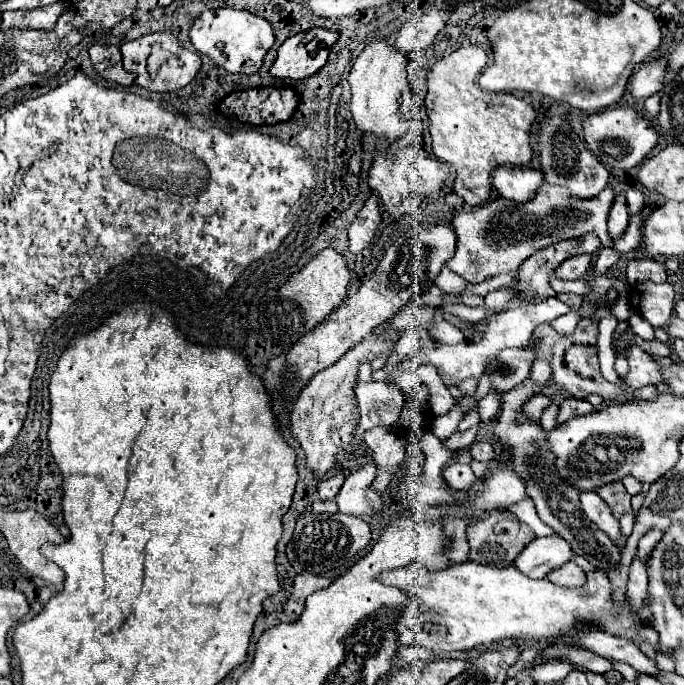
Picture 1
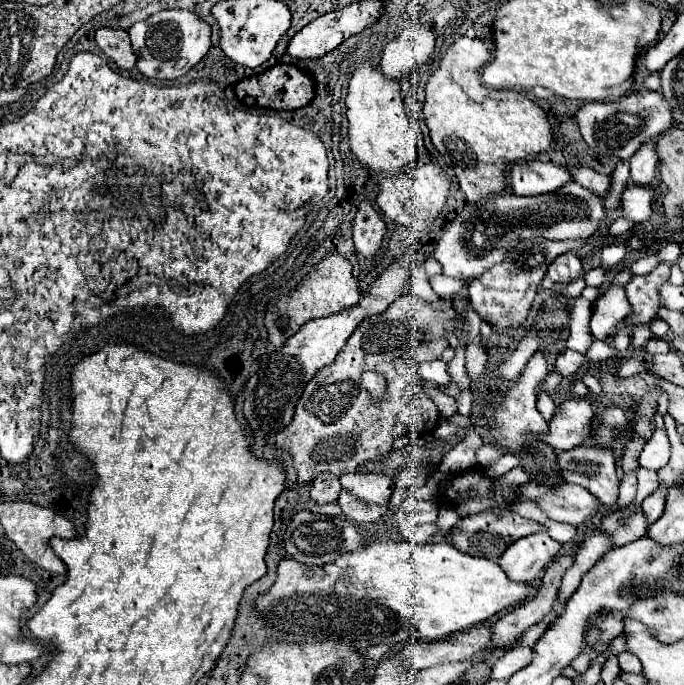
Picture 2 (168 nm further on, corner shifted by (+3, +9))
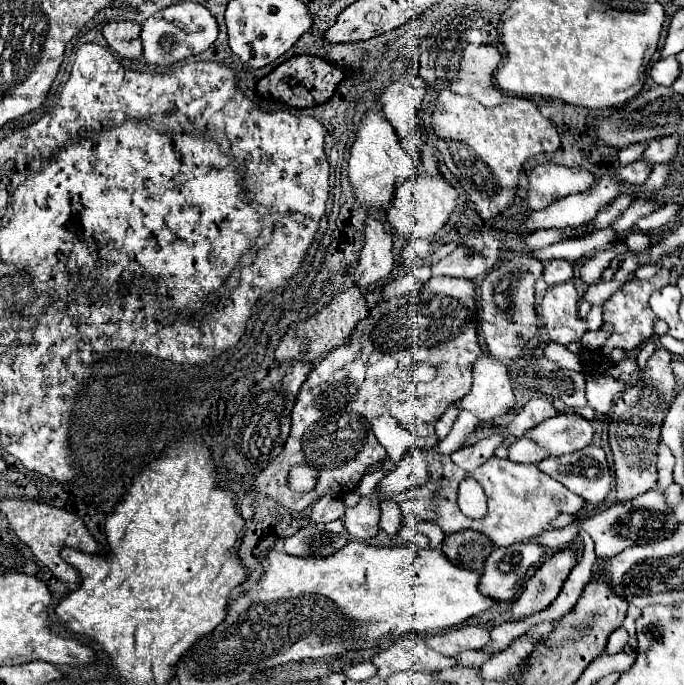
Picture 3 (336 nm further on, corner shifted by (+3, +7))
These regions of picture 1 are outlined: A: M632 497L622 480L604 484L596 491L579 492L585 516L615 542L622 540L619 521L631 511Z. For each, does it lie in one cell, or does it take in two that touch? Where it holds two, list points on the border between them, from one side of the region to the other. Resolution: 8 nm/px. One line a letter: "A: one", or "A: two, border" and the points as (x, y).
A: two, border (596, 491), (595, 493), (607, 505), (611, 514), (618, 521)

